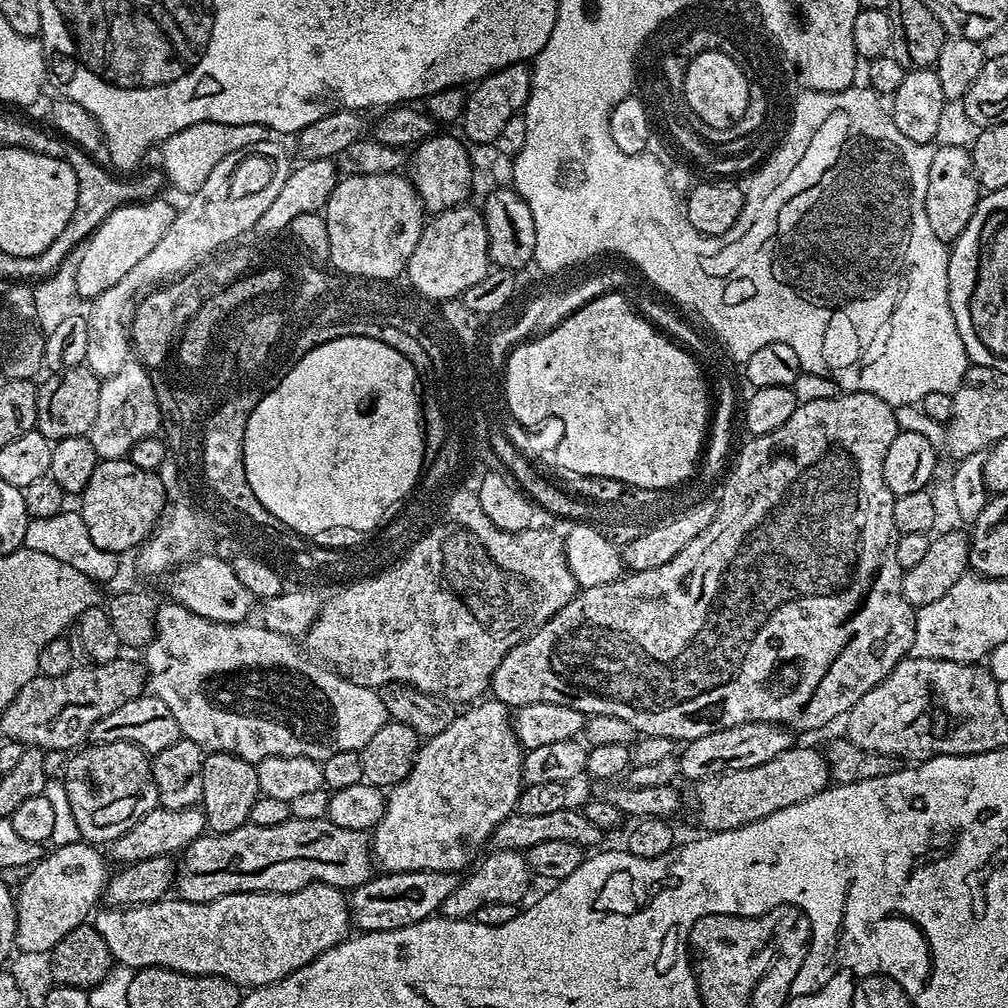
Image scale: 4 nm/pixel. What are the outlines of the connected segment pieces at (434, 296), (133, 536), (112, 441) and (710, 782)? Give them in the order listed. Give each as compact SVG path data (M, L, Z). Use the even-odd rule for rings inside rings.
M468 207L435 213L425 223L418 238L418 246L414 246L414 254L410 254L406 277L413 284L411 287L427 300L455 301L454 292L463 297L464 292L470 290L473 280L482 279L486 275L484 268L490 261L484 214L479 207Z
M104 458L97 463L86 490L78 496L78 511L94 546L117 554L131 553L152 535L166 511L164 484L158 477L156 472L142 470L127 458Z
M129 362L118 370L118 374L101 379L98 394L98 418L94 418L94 426L87 437L98 454L126 454L138 442L156 436L161 431L159 404L152 388L151 376L139 362ZM142 424L142 432L138 426Z
M793 746L778 754L778 758L762 762L762 766L705 776L695 785L696 820L704 827L705 833L734 830L770 814L778 814L778 810L786 810L786 806L806 802L806 798L814 798L814 794L823 792L829 784L828 762L823 751L819 747Z

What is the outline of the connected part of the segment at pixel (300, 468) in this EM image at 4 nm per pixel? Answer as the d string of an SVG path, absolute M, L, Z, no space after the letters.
M340 340L340 344L328 342L328 348L320 344L320 352L312 352L284 384L280 384L280 392L272 392L260 409L253 411L244 435L244 465L246 466L246 482L249 483L258 502L262 506L272 507L276 516L290 518L291 524L297 526L326 526L328 524L353 524L354 526L371 527L385 523L386 517L404 500L408 494L408 484L418 484L416 462L420 460L420 436L413 428L414 398L412 397L412 371L406 368L404 360L396 356L396 349L384 348L384 344L372 344L370 340Z

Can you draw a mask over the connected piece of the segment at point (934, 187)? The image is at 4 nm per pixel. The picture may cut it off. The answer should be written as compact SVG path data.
M944 144L941 148L937 147L932 154L930 182L926 186L926 219L930 221L934 234L938 234L938 238L945 242L957 240L962 234L962 230L966 230L981 195L982 189L980 183L976 181L971 151L967 147L959 148L956 144Z

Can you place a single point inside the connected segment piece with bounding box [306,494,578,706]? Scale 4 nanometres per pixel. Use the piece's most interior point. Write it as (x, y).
(442, 623)

